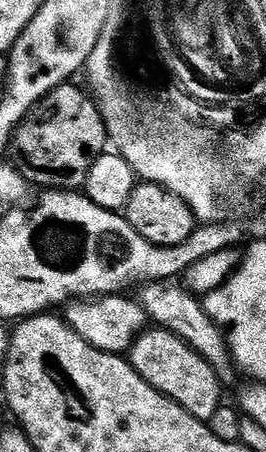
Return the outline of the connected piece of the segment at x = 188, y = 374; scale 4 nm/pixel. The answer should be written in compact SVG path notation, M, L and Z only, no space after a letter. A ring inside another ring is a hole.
M161 327L147 328L131 347L128 360L153 389L180 403L196 419L209 423L222 404L224 389L216 371L175 333Z

